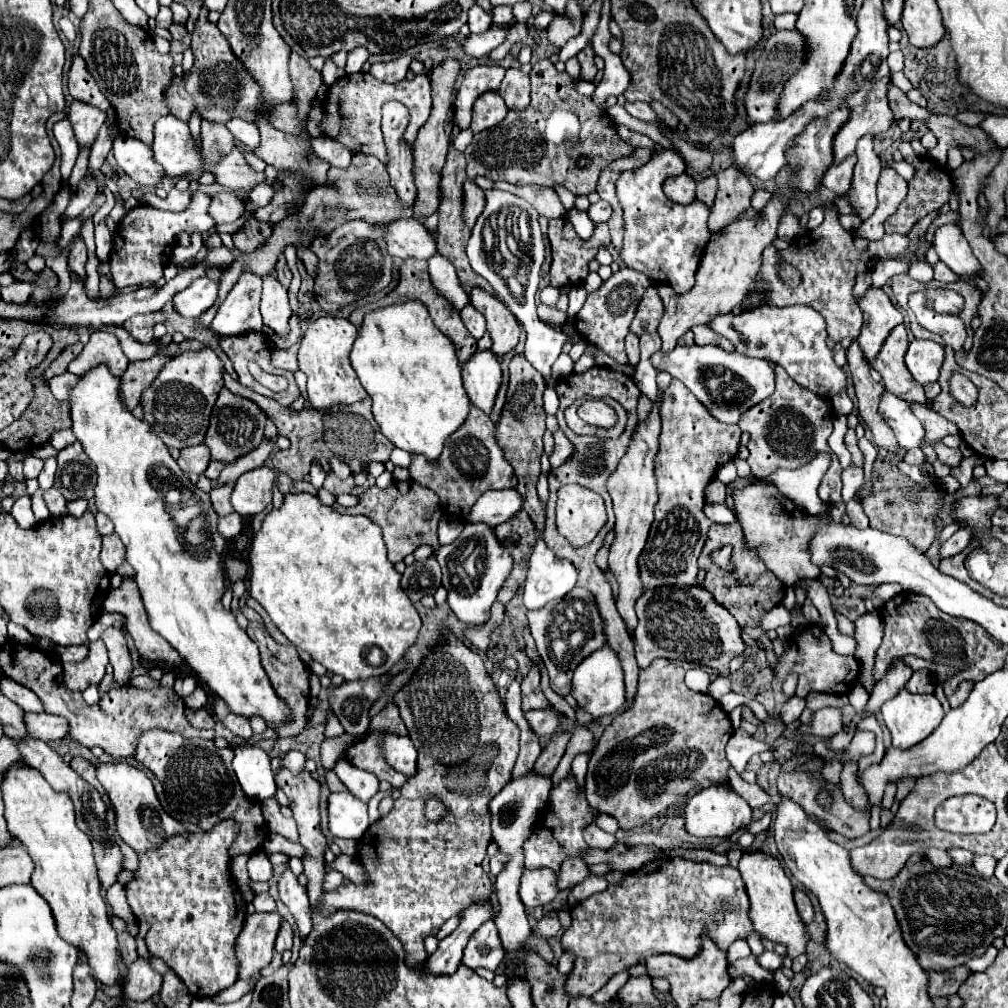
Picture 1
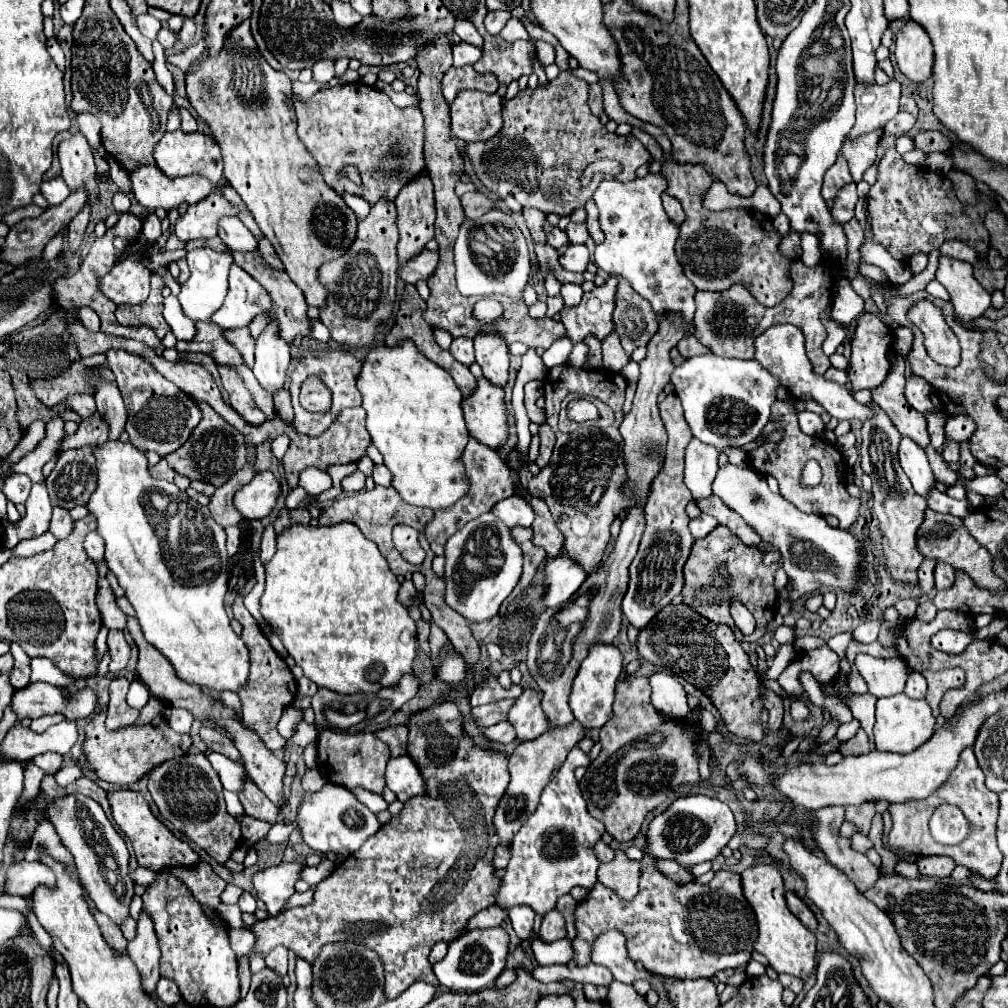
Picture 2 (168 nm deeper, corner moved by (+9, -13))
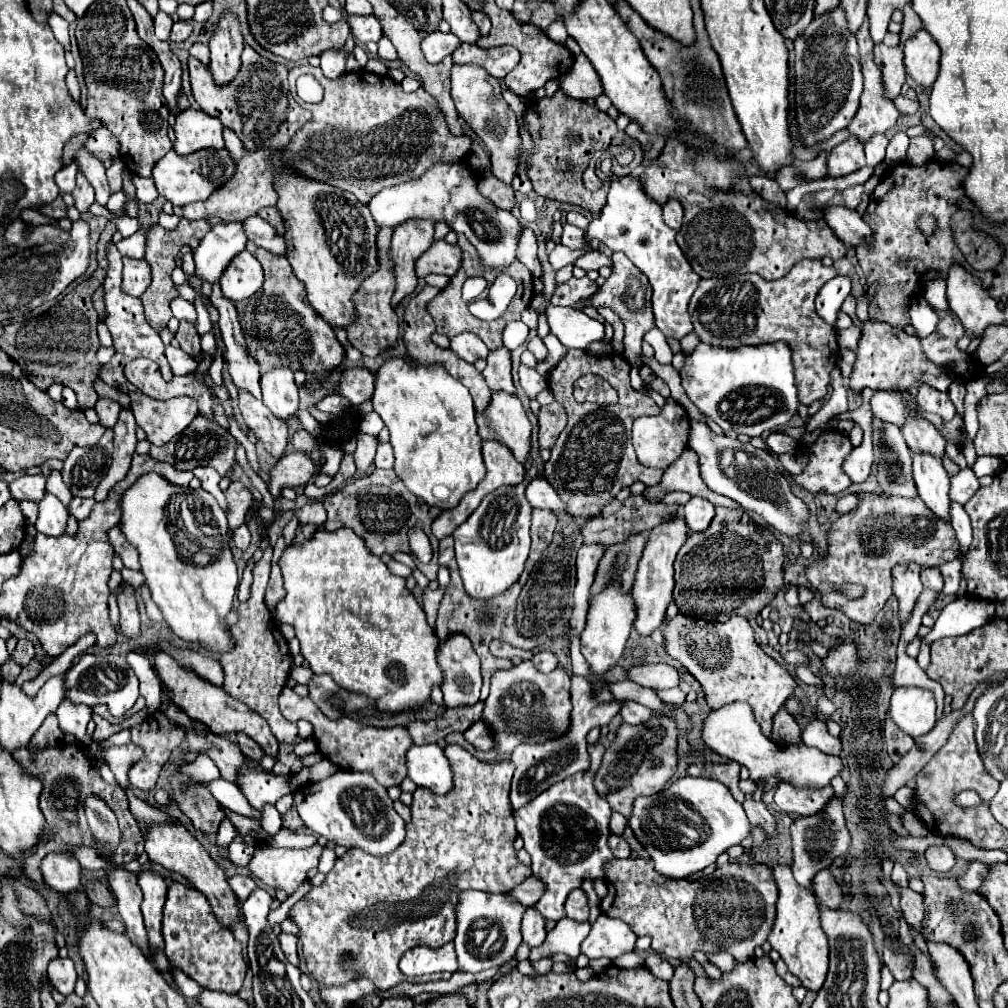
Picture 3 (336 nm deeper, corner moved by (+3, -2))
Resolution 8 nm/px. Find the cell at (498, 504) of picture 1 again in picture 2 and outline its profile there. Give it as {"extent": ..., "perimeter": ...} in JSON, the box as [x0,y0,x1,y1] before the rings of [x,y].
{"extent":[490,496,534,528],"perimeter":[[[510,496],[510,498],[500,500],[498,504],[492,506],[490,512],[496,518],[500,518],[508,528],[530,526],[534,520],[534,510],[530,508],[530,504],[524,498],[518,498],[518,496]]]}

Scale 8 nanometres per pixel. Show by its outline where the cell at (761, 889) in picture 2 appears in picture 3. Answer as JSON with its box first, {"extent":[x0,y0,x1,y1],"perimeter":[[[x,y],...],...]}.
{"extent":[768,865,828,993],"perimeter":[[[776,865],[774,877],[778,881],[780,895],[778,895],[778,913],[776,913],[774,929],[768,941],[772,949],[776,949],[784,959],[784,963],[788,965],[788,971],[802,981],[802,987],[818,993],[826,981],[826,971],[828,971],[828,939],[820,925],[816,897],[812,891],[804,889],[794,881],[788,865]]]}

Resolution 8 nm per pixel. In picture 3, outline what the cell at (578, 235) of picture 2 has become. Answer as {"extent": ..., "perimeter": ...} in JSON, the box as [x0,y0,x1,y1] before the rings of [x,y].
{"extent":[566,211,590,229],"perimeter":[[[568,211],[568,213],[566,213],[566,221],[568,221],[570,225],[580,227],[580,229],[586,229],[588,223],[590,223],[590,219],[588,219],[584,213],[580,213],[580,211]]]}

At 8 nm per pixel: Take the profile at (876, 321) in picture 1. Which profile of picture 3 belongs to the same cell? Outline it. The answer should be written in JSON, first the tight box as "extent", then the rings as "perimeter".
{"extent":[850,321,952,393],"perimeter":[[[866,321],[862,325],[858,361],[850,375],[850,389],[854,393],[862,393],[864,387],[870,387],[872,391],[908,391],[916,383],[926,383],[938,391],[948,391],[952,381],[942,367],[926,357],[918,337],[906,335],[902,329],[894,329],[886,323]]]}

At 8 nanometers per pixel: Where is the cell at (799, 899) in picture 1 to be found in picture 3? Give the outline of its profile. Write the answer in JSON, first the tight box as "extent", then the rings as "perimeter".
{"extent":[814,869,842,909],"perimeter":[[[824,869],[820,871],[816,877],[814,877],[814,895],[816,899],[830,907],[830,909],[838,909],[840,903],[842,903],[842,887],[838,885],[836,877],[830,873],[830,869]]]}

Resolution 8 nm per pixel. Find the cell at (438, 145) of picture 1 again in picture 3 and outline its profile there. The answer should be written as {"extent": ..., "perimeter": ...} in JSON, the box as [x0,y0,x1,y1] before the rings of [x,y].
{"extent":[390,221,432,307],"perimeter":[[[406,221],[406,225],[398,225],[398,229],[394,229],[390,243],[390,259],[394,263],[396,277],[392,307],[396,307],[406,295],[416,289],[418,277],[414,273],[414,263],[432,245],[432,237],[432,221]]]}

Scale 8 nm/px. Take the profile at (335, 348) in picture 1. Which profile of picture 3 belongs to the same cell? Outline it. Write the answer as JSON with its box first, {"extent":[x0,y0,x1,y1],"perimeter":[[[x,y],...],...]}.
{"extent":[336,367,374,405],"perimeter":[[[356,367],[342,373],[342,383],[336,393],[348,397],[352,405],[358,405],[362,401],[368,401],[372,397],[372,391],[374,391],[374,377],[370,375],[370,371]]]}

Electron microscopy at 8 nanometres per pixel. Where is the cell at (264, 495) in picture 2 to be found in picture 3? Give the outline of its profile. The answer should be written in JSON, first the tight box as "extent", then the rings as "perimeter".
{"extent":[270,451,320,497],"perimeter":[[[294,451],[284,455],[282,459],[278,459],[278,463],[274,465],[272,473],[270,473],[270,493],[274,497],[282,495],[282,487],[284,485],[306,485],[314,473],[320,471],[320,461],[314,461],[310,455]]]}

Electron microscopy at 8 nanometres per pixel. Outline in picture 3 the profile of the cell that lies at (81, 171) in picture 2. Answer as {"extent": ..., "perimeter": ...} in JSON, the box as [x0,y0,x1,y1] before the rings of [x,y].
{"extent":[74,149,110,207],"perimeter":[[[80,149],[76,151],[74,155],[76,163],[78,163],[78,169],[88,177],[88,181],[92,183],[94,191],[96,191],[96,201],[106,207],[108,199],[110,199],[110,187],[108,187],[108,181],[106,181],[106,169],[102,165],[100,159],[96,159],[94,155],[90,155],[86,149]]]}

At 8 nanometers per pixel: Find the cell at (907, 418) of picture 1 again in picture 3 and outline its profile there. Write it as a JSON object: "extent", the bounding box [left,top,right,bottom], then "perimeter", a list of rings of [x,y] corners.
{"extent":[912,457,950,521],"perimeter":[[[914,457],[912,477],[918,497],[940,519],[950,521],[950,477],[942,467],[940,457]]]}

